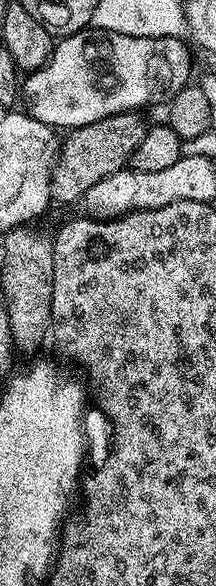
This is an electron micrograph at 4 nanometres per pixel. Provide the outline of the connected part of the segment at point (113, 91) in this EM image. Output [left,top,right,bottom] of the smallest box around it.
[22,27,192,131]

